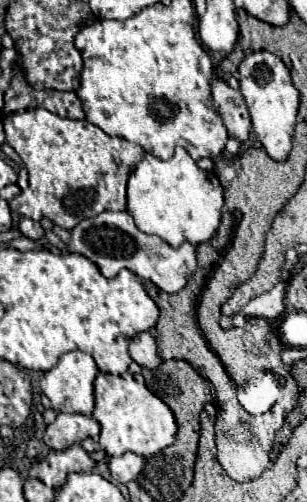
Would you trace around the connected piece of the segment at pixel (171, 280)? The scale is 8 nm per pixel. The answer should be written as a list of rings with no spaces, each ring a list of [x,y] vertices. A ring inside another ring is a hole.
[[[101,212],[97,218],[85,218],[71,230],[71,240],[67,244],[69,252],[77,252],[89,258],[105,278],[113,278],[119,270],[127,268],[143,280],[151,280],[163,292],[179,292],[187,280],[197,270],[195,246],[185,242],[179,248],[171,248],[159,236],[149,236],[141,232],[129,212]]]

